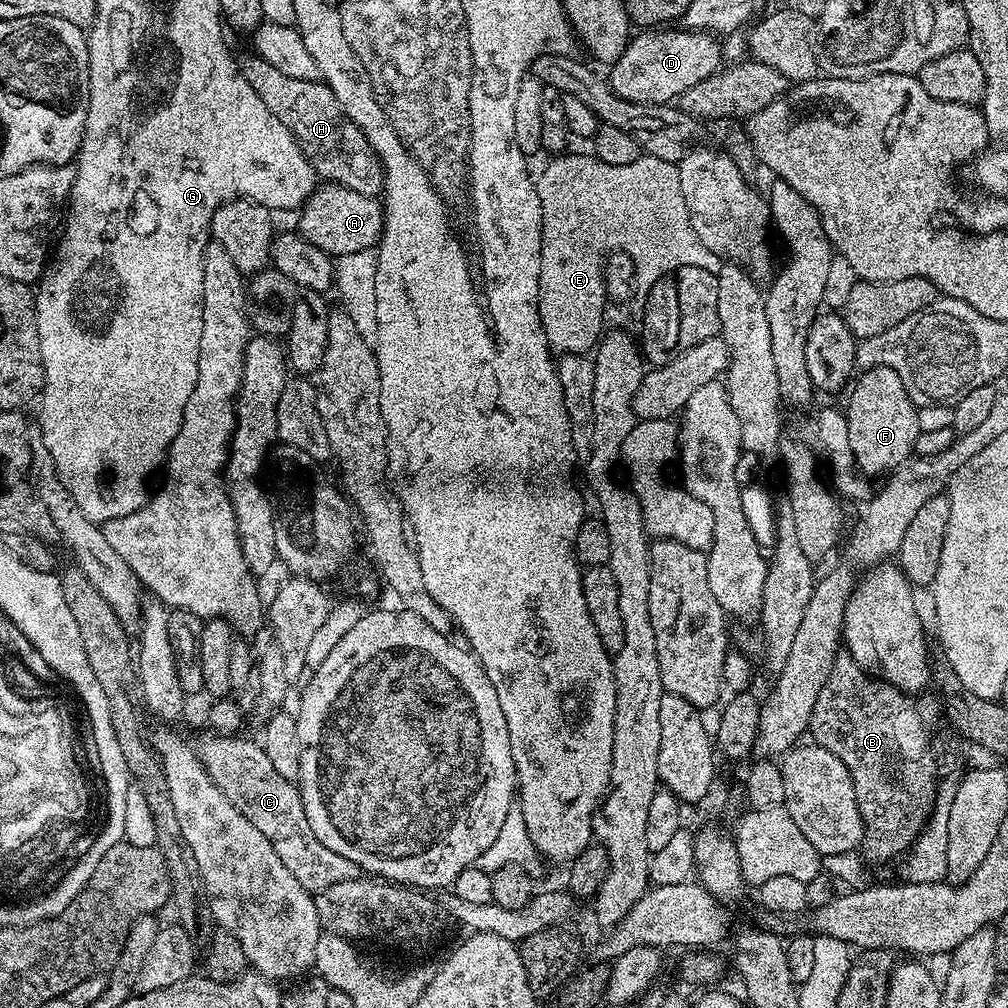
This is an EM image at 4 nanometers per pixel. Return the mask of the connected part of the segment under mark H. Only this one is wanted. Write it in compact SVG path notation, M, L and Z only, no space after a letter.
M249 54L245 60L241 59L238 67L246 78L246 82L250 82L254 94L258 94L258 98L262 98L262 102L266 102L266 106L270 106L270 114L274 114L274 118L278 118L278 122L282 122L282 126L286 126L286 130L290 130L290 134L296 139L298 146L311 162L317 177L333 184L341 184L350 190L358 190L358 194L379 197L383 193L384 167L382 162L378 158L374 146L370 146L366 134L362 134L362 130L358 130L358 126L354 126L354 122L346 114L346 110L342 110L338 98L334 98L334 90L330 90L328 85L319 79L290 78L290 74L282 74L280 70L274 70L274 66L270 66L261 56L255 54Z

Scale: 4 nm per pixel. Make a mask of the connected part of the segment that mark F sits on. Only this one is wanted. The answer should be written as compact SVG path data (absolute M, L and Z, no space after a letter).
M885 364L863 369L855 377L851 388L846 415L848 442L856 456L856 467L868 476L883 477L901 464L907 464L914 453L915 439L921 431L918 426L918 404L912 401L915 399L910 395L902 378L898 378L896 371Z

